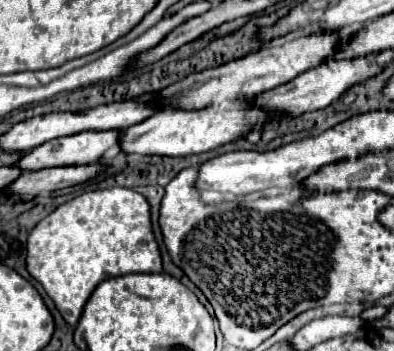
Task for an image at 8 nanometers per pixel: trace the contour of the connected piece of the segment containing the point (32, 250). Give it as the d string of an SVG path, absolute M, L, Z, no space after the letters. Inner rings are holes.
M124 187L84 193L44 217L28 237L28 273L44 287L68 325L76 325L92 291L108 277L162 273L146 199Z

